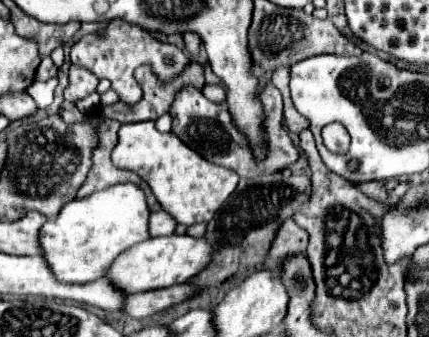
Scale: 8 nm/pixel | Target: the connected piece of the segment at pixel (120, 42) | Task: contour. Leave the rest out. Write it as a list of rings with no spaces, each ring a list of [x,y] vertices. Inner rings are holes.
[[[110,21],[106,25],[106,31],[100,31],[100,35],[98,33],[84,35],[76,45],[72,45],[70,61],[72,65],[82,65],[90,69],[98,79],[108,79],[112,83],[112,89],[120,95],[120,99],[128,105],[134,105],[142,99],[142,89],[132,77],[136,67],[150,65],[152,71],[158,75],[158,79],[166,83],[178,77],[186,69],[186,65],[190,63],[190,57],[176,45],[154,39],[150,33],[146,33],[146,29],[138,29],[138,25],[130,25],[126,21]],[[168,55],[174,59],[172,67],[164,65],[164,57]]]

